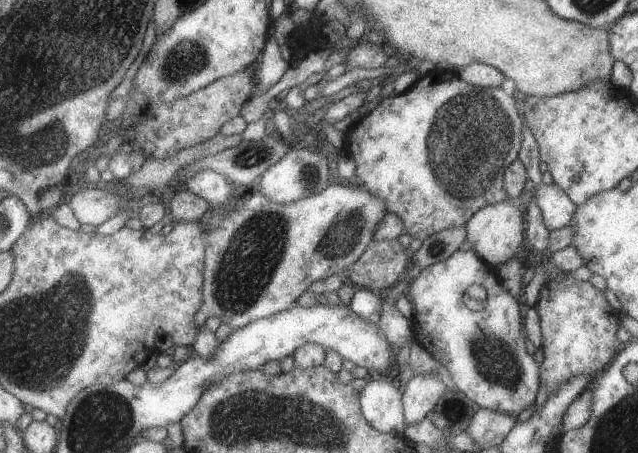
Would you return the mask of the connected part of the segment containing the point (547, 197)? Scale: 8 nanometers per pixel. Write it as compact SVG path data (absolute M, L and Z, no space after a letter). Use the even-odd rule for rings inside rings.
M551 183L536 187L533 200L541 211L544 225L549 231L571 224L577 207L557 185Z

